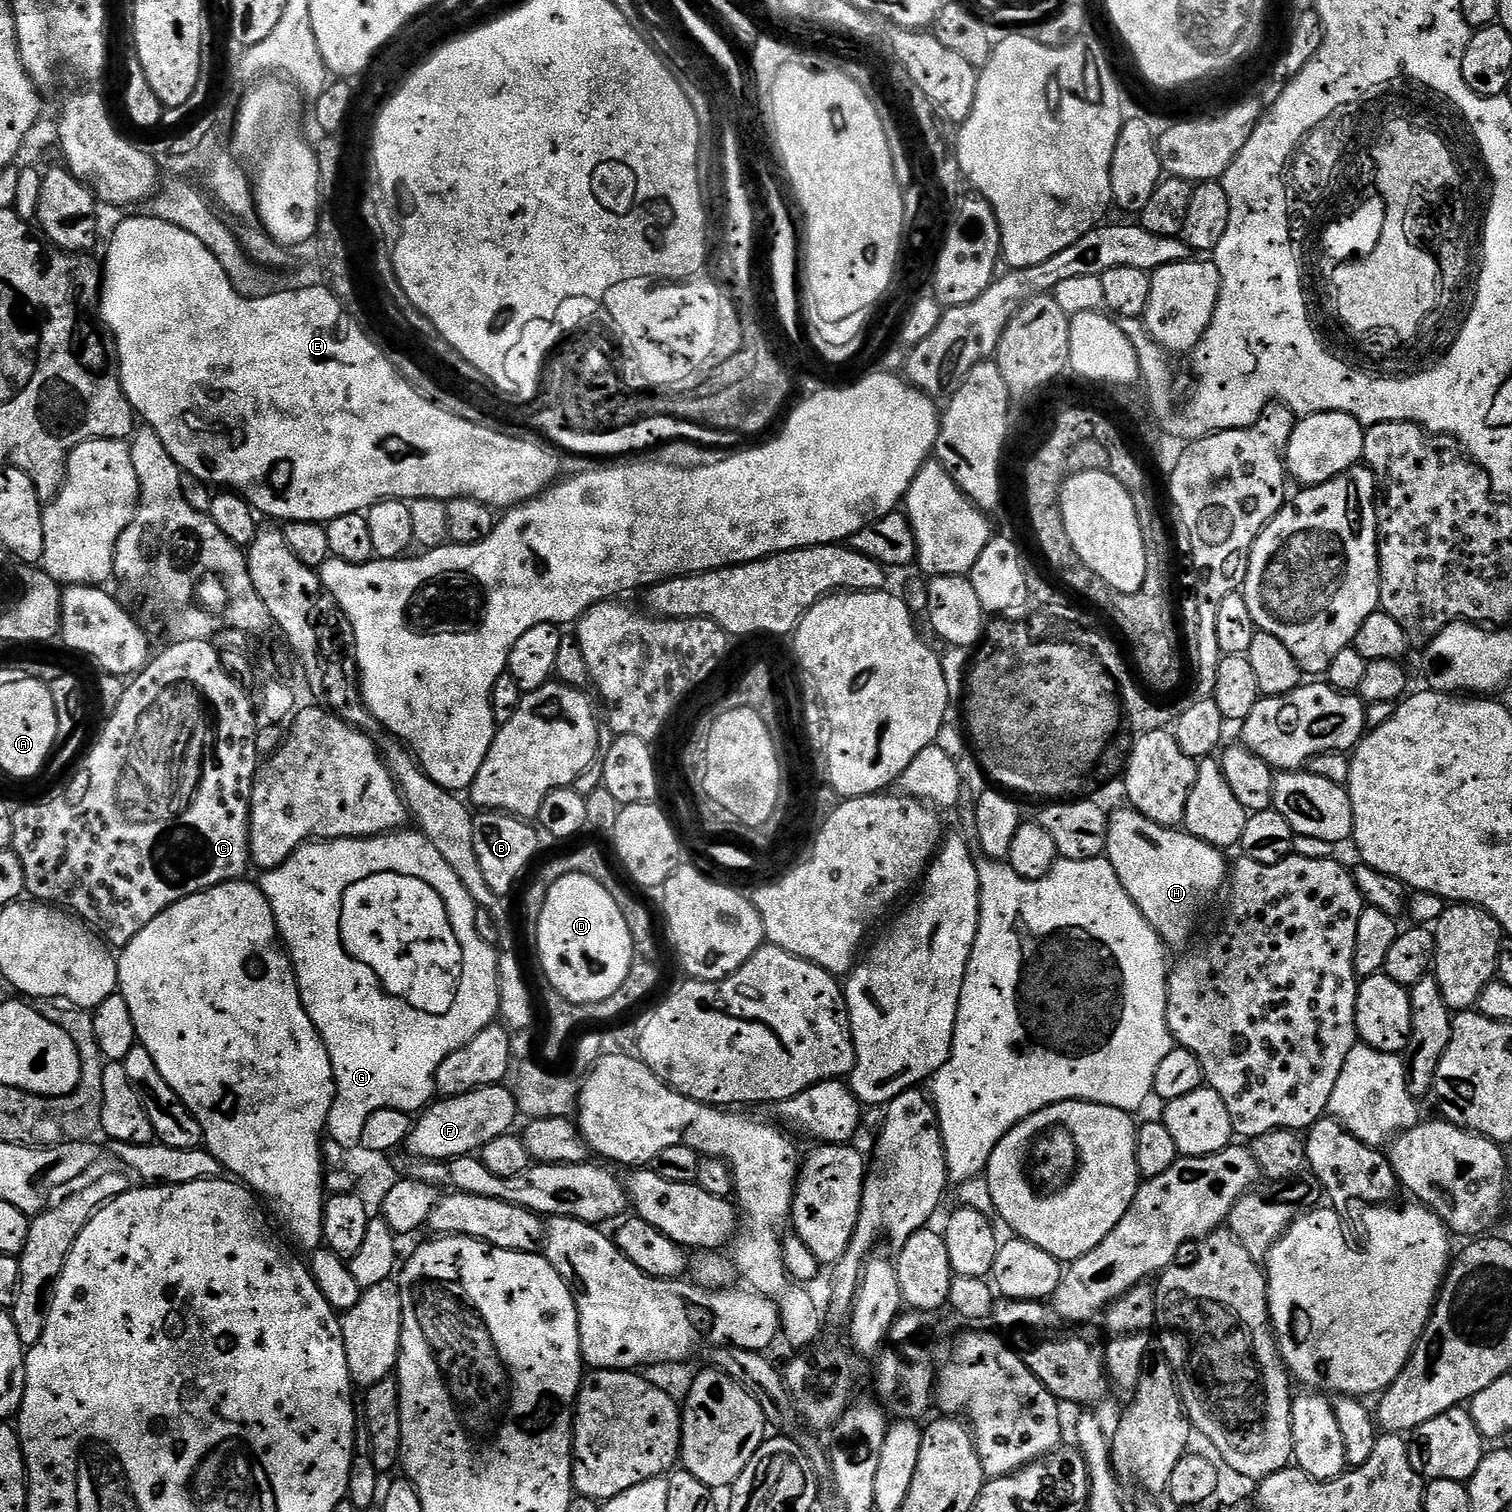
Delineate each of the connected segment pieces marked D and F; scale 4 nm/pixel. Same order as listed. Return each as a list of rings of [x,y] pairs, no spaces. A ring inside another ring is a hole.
[[[566,874],[566,878],[558,878],[558,882],[550,886],[550,894],[546,894],[546,902],[535,924],[536,952],[540,955],[540,968],[548,979],[547,987],[562,994],[571,1004],[597,1004],[610,998],[610,994],[626,982],[626,974],[630,974],[636,956],[636,945],[630,938],[626,918],[622,918],[622,910],[618,910],[618,902],[614,902],[594,878],[586,878],[586,874]]]
[[[508,1086],[479,1088],[470,1094],[440,1098],[423,1109],[413,1123],[406,1145],[407,1155],[417,1160],[453,1160],[470,1156],[479,1153],[486,1142],[509,1135],[515,1120],[518,1120],[516,1097]]]

